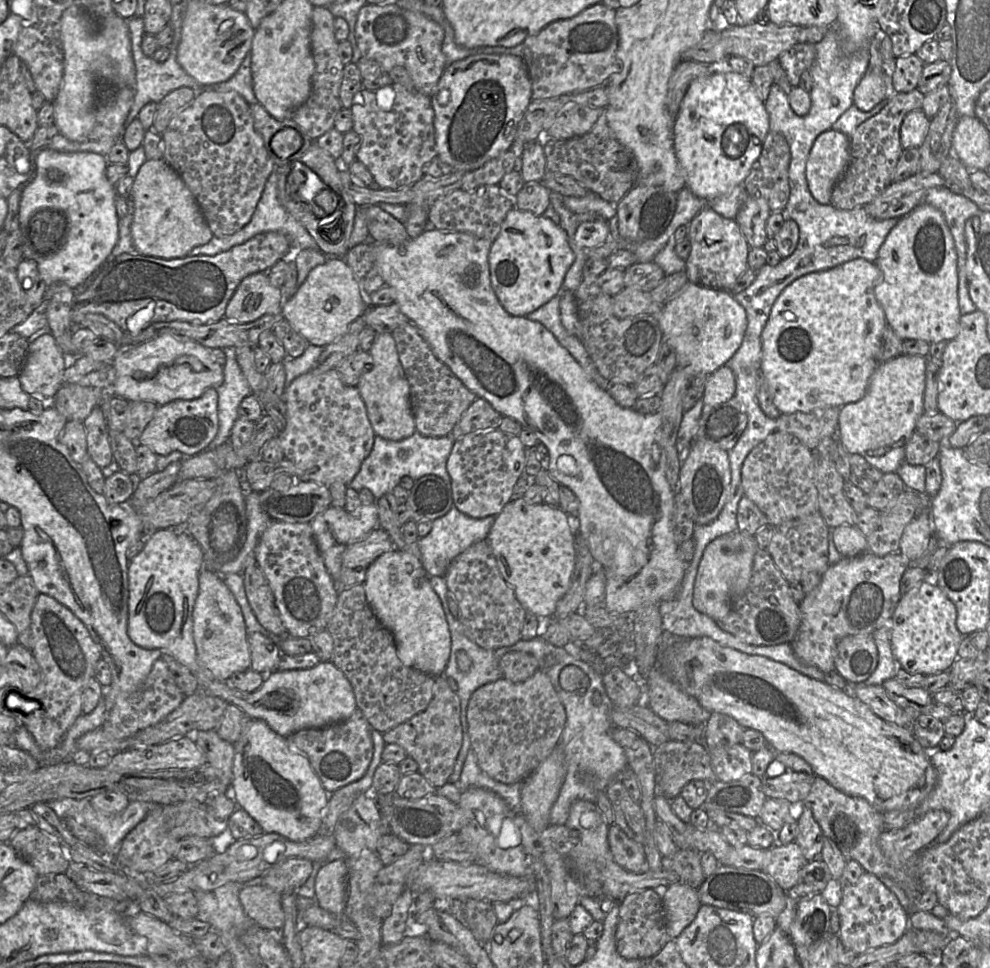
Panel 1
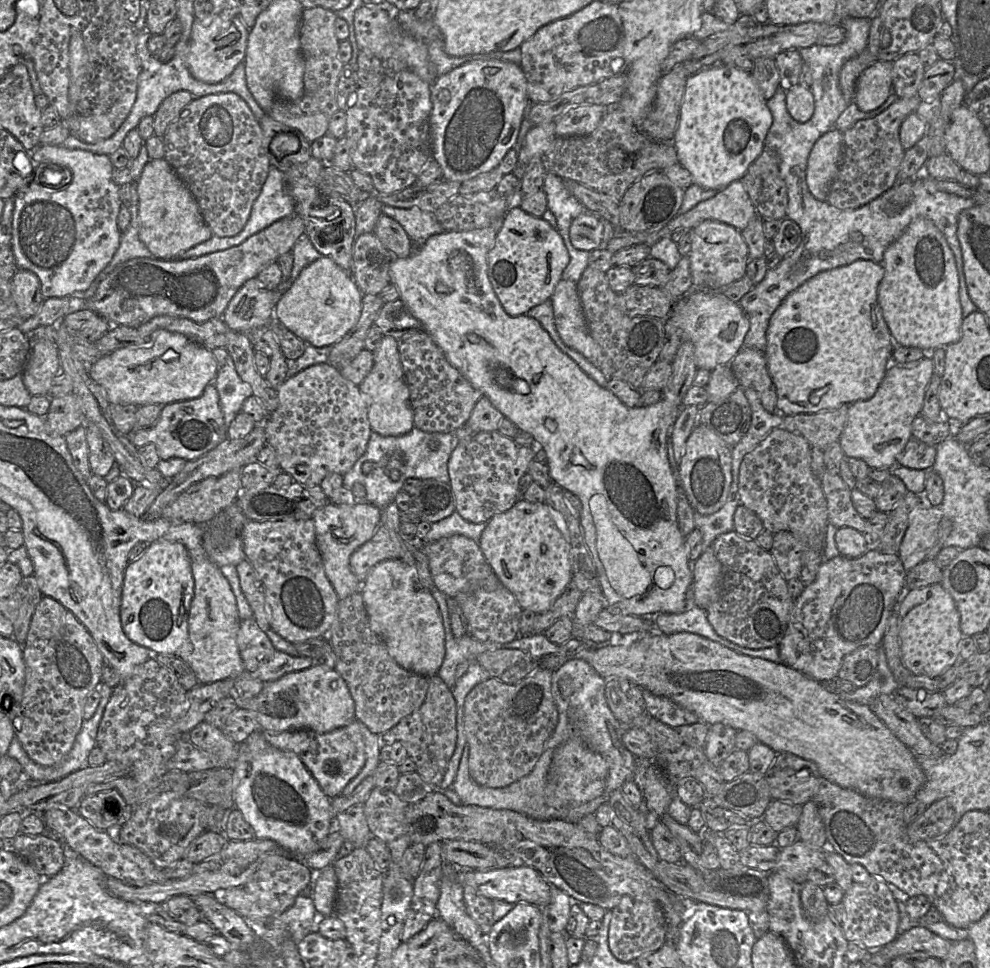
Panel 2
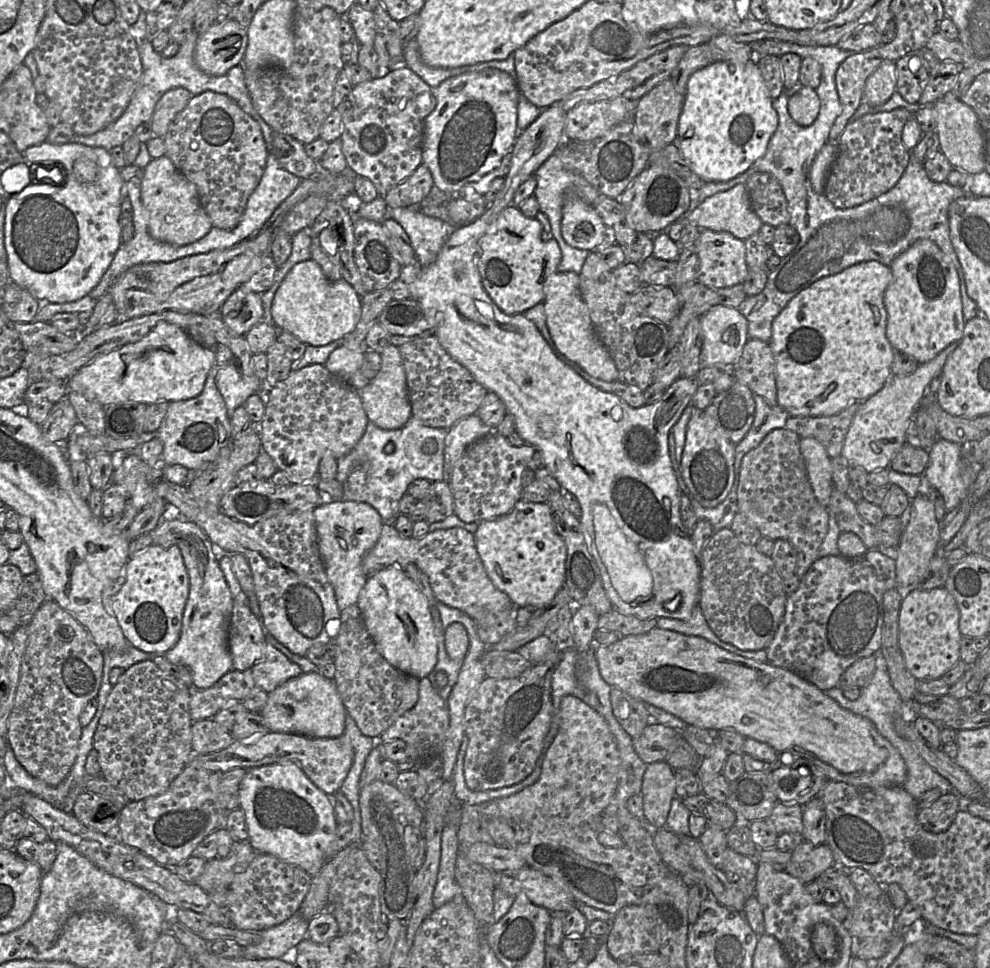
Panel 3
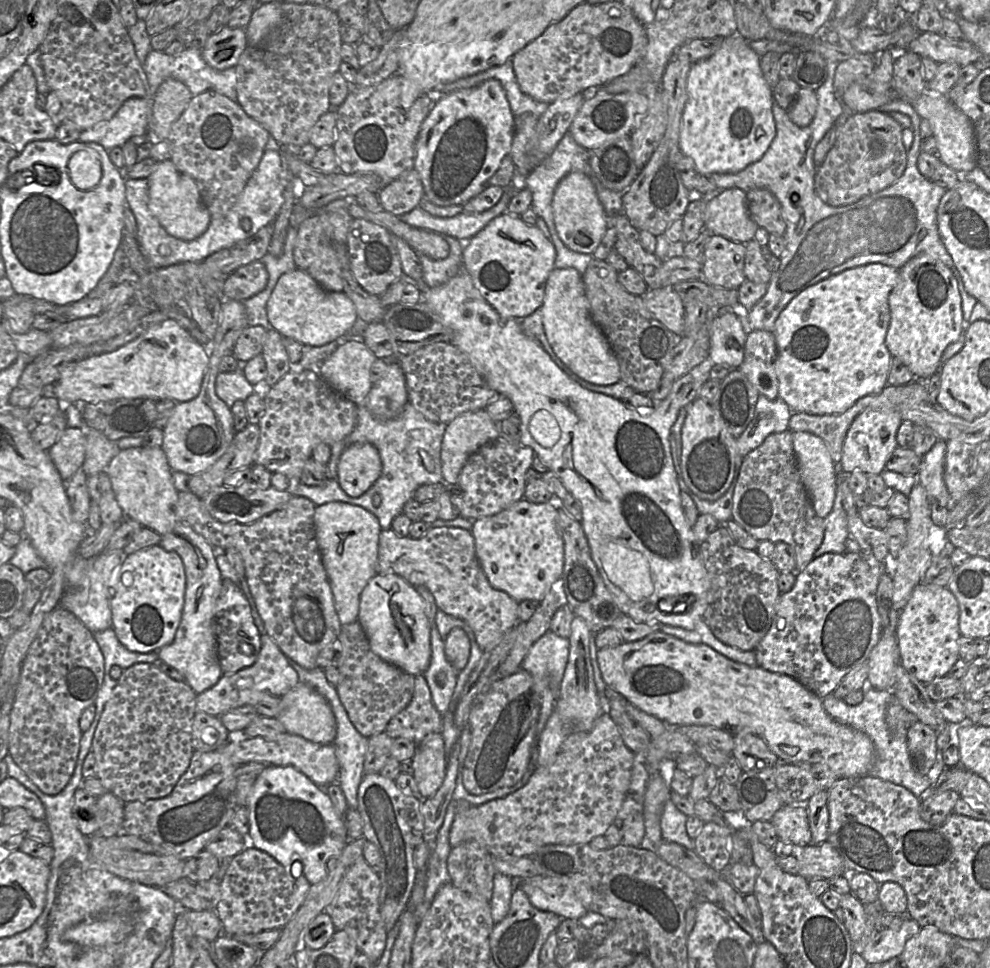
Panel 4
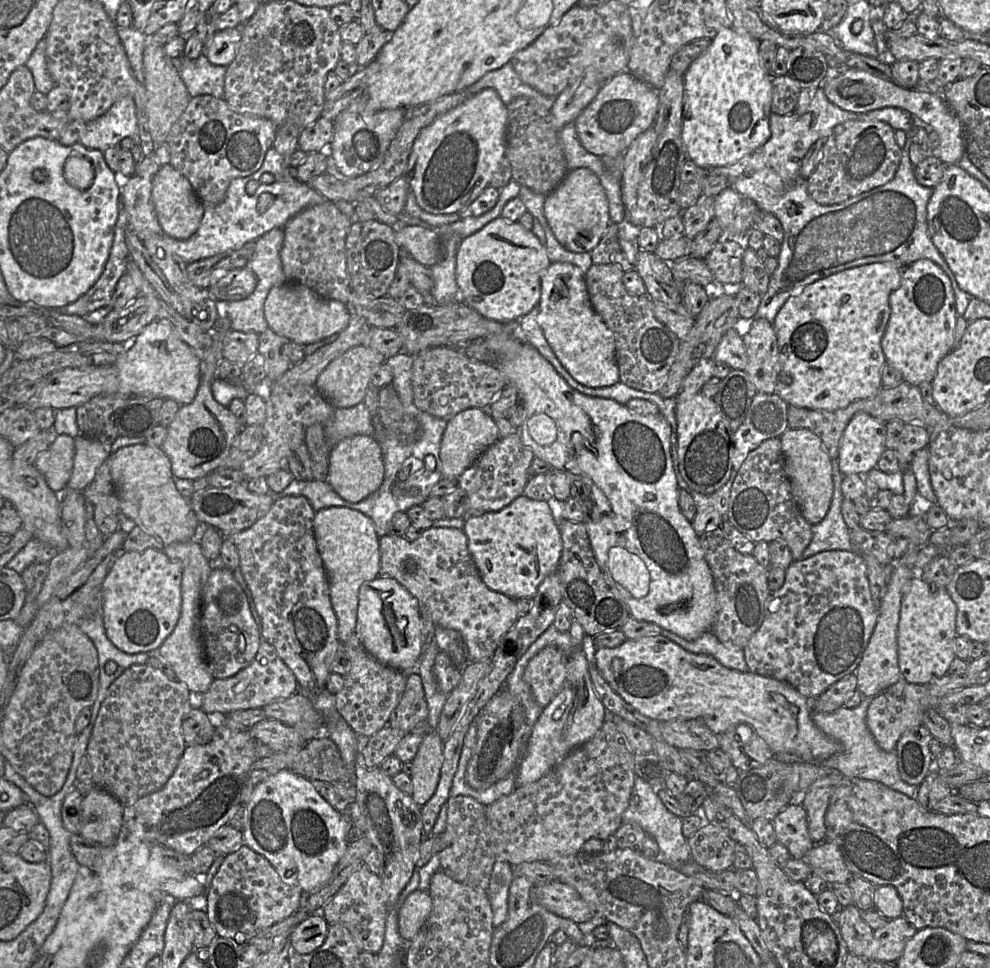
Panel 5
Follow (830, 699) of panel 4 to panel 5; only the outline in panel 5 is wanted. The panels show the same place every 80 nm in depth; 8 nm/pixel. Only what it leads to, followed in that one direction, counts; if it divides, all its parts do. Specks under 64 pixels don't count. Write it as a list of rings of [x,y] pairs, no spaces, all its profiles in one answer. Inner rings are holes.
[[[864,697],[860,705],[852,709],[843,706],[832,713],[812,712],[811,718],[814,724],[825,735],[837,741],[841,747],[837,754],[818,764],[840,771],[845,778],[859,778],[879,782],[916,800],[919,786],[909,785],[901,779],[896,752],[886,752],[881,749],[867,727],[866,716],[871,699]]]

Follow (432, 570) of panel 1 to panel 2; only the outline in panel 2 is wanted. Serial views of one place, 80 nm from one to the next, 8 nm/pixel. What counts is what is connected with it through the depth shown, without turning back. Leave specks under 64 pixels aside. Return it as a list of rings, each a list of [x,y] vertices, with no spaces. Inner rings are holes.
[[[453,512],[450,516],[431,523],[431,529],[427,533],[422,543],[430,543],[437,541],[443,537],[452,535],[463,535],[474,541],[479,542],[486,523],[470,523],[463,519],[458,512]]]

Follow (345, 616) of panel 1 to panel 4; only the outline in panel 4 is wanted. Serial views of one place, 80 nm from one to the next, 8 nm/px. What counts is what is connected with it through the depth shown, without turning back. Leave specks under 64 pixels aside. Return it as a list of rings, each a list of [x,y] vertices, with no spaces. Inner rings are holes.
[[[359,621],[341,625],[337,639],[342,648],[338,665],[339,682],[335,686],[338,697],[357,731],[366,738],[385,732],[389,721],[410,703],[415,676],[385,662],[370,648]]]

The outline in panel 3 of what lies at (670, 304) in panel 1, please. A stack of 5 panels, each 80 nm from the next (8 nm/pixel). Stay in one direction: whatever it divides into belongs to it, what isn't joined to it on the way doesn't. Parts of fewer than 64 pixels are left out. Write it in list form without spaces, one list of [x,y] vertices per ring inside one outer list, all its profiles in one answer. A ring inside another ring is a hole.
[[[715,305],[699,318],[703,366],[730,369],[740,358],[749,339],[746,317],[738,308]]]

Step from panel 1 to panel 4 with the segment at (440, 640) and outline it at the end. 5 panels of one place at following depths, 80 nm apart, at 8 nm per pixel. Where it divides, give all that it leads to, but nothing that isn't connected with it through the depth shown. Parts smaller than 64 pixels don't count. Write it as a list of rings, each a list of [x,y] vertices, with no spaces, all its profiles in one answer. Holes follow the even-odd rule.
[[[379,573],[361,592],[358,621],[371,650],[387,663],[417,676],[428,668],[431,658],[430,625],[424,601],[416,587],[395,573]]]

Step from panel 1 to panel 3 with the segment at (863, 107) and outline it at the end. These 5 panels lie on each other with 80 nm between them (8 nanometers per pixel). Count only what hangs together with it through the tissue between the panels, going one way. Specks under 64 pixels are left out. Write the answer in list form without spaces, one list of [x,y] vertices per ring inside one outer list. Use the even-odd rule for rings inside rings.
[[[894,61],[882,62],[867,78],[862,102],[880,106],[887,102],[896,91],[896,67]]]

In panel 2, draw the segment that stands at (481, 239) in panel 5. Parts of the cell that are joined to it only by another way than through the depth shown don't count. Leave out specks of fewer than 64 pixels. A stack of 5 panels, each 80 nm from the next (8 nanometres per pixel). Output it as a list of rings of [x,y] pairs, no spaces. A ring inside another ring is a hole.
[[[512,204],[504,216],[495,244],[488,252],[487,272],[505,312],[518,316],[551,299],[569,260],[568,250],[557,229],[542,217],[535,217],[518,204]]]

